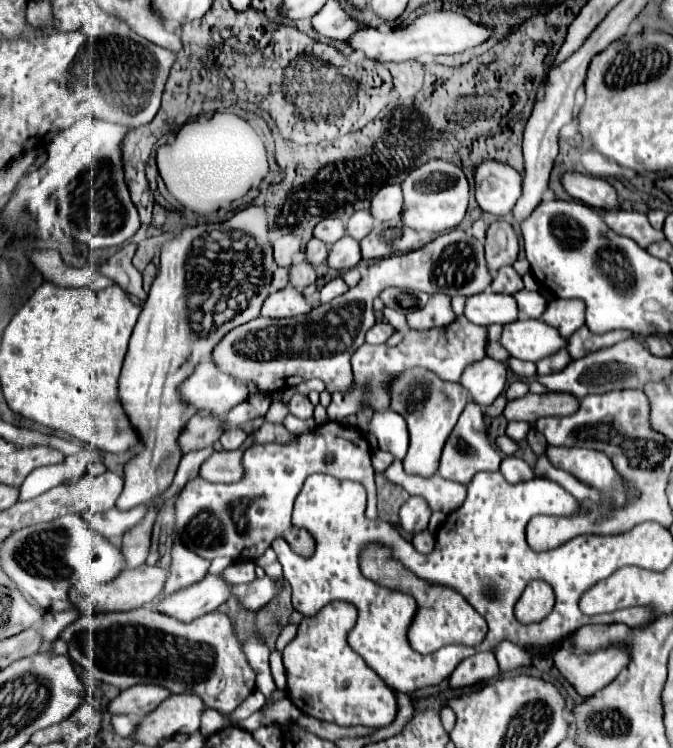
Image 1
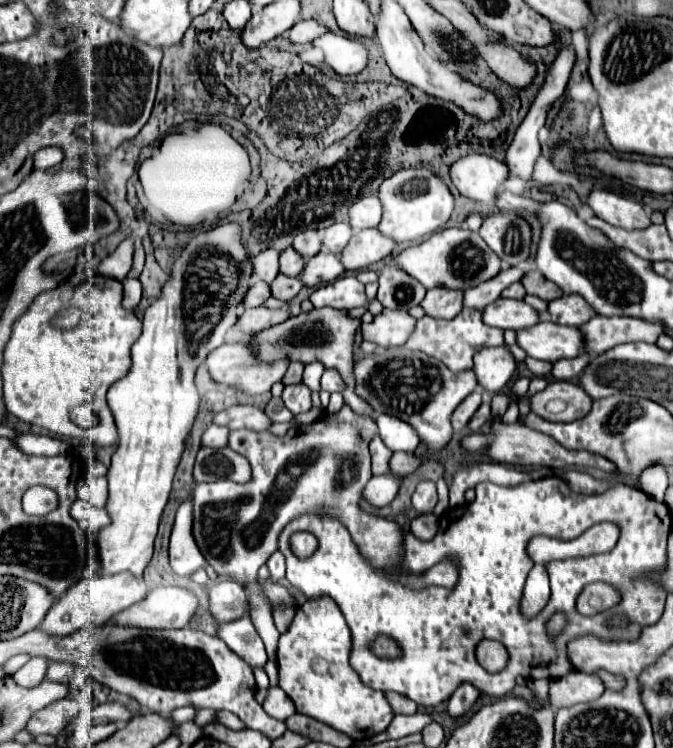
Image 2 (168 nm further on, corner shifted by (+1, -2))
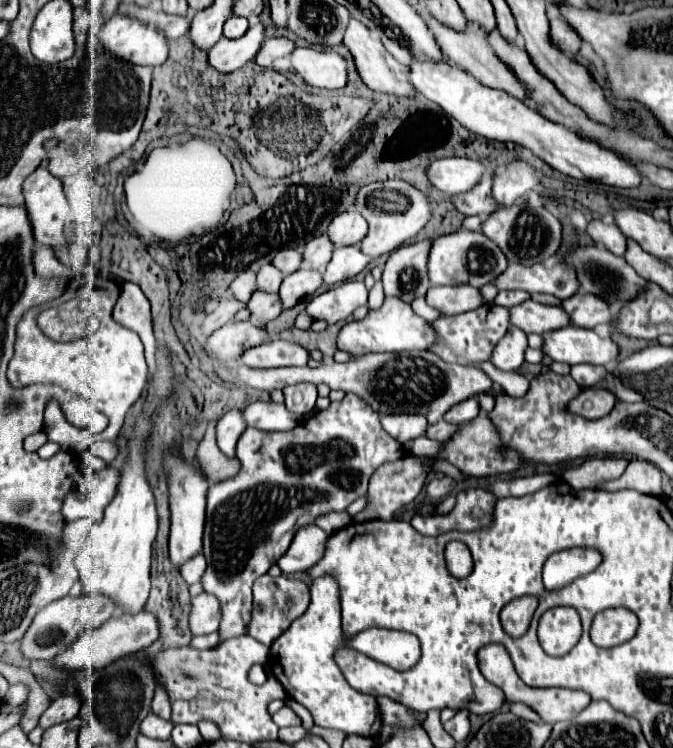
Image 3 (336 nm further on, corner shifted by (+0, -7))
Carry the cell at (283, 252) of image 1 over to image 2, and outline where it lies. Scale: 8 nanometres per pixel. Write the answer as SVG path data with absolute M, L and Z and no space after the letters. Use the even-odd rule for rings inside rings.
M265 249L257 257L253 257L253 269L255 275L267 283L271 283L279 275L279 251L277 249Z

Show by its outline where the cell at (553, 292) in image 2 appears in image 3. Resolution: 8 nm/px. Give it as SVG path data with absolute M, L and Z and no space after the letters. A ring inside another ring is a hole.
M566 262L550 268L544 264L510 264L504 274L492 280L492 284L498 290L524 290L530 294L542 292L558 296L560 300L566 300L580 290L580 284L576 284L576 272L572 272L572 264Z

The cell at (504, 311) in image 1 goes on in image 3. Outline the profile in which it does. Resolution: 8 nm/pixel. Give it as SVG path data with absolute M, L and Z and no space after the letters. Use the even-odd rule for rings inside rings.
M526 300L524 304L518 304L510 308L510 322L518 328L522 328L526 334L544 334L556 328L570 326L568 312L560 306L544 306L534 300Z

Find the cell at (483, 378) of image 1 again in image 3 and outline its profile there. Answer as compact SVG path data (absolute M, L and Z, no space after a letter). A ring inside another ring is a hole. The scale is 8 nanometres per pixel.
M510 324L506 336L496 344L490 360L500 370L518 370L520 364L524 362L526 348L528 348L526 332L520 328L512 328L512 324Z

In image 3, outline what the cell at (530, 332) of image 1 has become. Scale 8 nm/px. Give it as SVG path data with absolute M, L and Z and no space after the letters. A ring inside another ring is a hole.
M566 326L544 334L544 354L566 364L606 366L616 362L620 346L612 338L600 338L594 330Z

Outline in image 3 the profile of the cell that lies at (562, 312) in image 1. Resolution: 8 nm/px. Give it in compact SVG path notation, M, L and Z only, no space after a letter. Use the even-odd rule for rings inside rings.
M574 294L562 302L562 308L570 314L572 324L580 328L596 328L598 324L610 324L612 314L608 304L598 296Z

